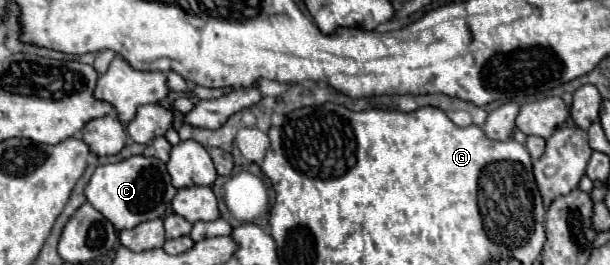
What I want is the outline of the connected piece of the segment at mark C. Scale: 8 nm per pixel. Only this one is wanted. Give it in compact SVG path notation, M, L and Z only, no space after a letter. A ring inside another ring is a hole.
M144 154L130 156L116 164L104 164L98 166L84 190L86 200L106 218L114 224L114 228L130 230L142 222L162 218L170 202L176 194L176 188L172 186L170 174L166 170L166 164L158 158L148 158Z

